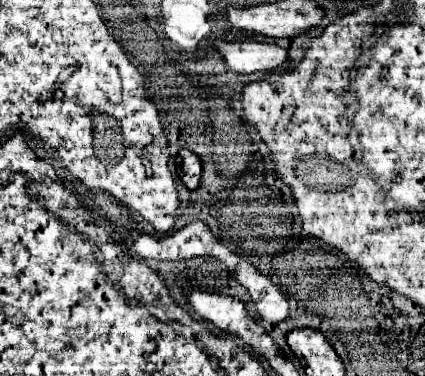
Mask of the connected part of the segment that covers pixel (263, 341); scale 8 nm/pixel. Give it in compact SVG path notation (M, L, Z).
M192 292L190 306L214 326L226 330L228 334L240 338L250 344L256 352L260 352L266 360L270 352L276 352L276 344L266 334L266 330L254 322L242 300L224 296L224 294L208 294L208 292Z

